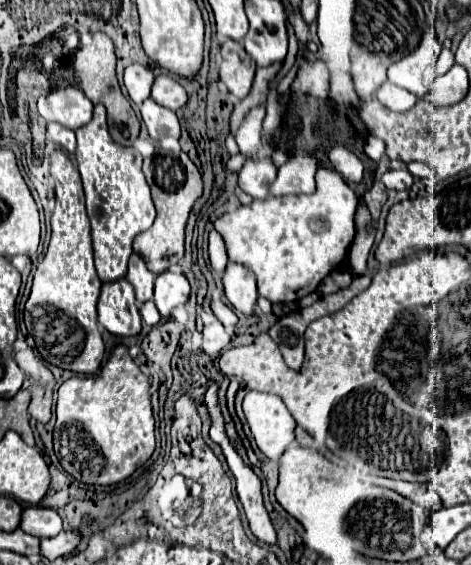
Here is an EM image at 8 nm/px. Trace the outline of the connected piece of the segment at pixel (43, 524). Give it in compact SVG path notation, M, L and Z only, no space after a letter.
M29 506L21 514L19 528L37 538L53 538L61 532L61 518L51 508Z

